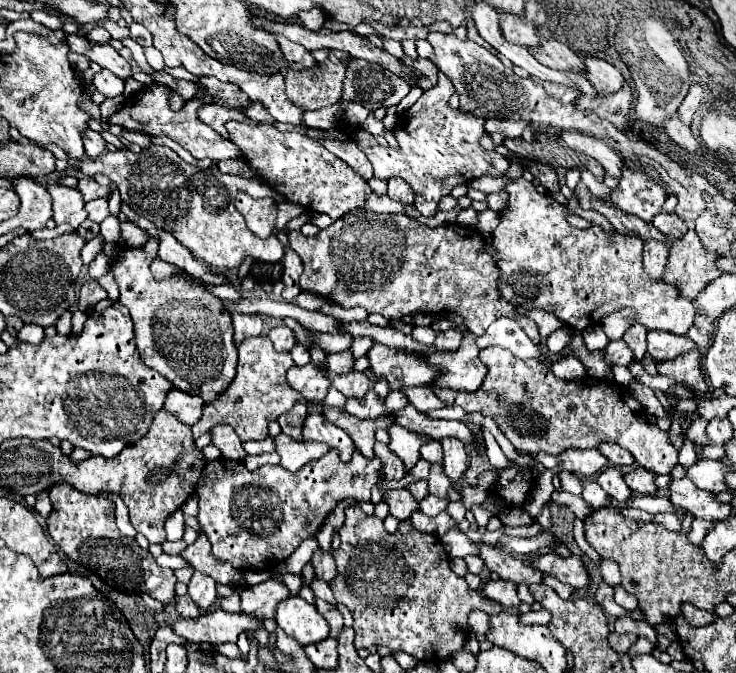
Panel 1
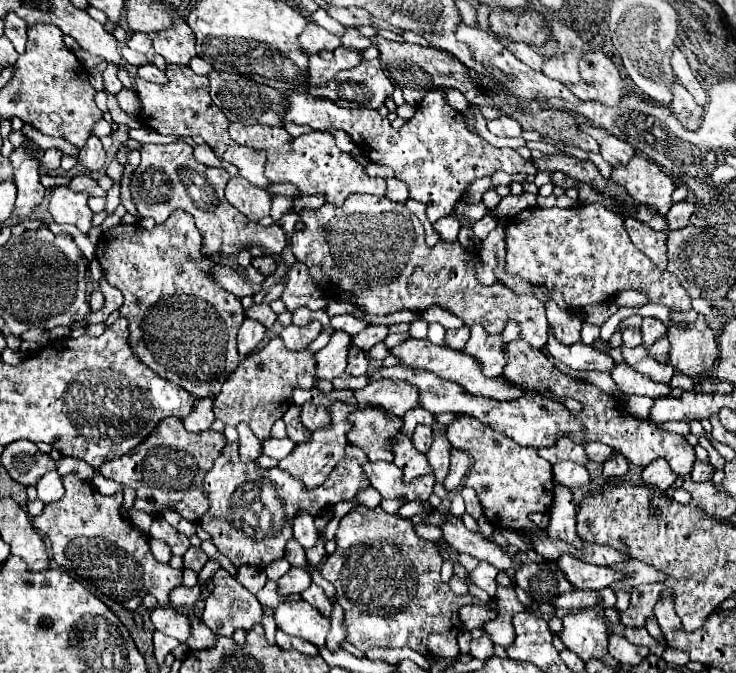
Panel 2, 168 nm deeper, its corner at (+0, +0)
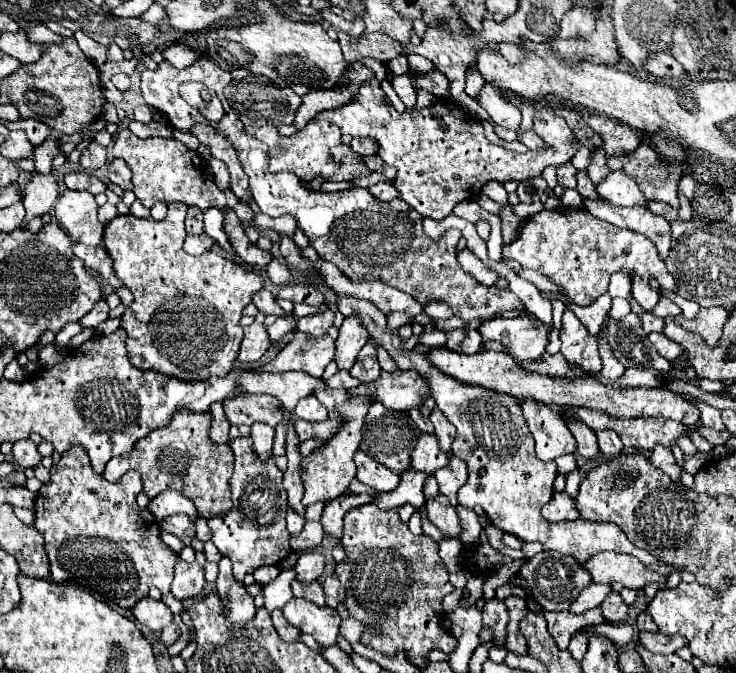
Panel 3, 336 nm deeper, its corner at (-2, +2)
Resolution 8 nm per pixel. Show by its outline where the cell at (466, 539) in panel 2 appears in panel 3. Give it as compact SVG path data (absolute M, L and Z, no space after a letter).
M441 494L435 500L427 500L427 518L447 536L451 538L459 538L461 534L461 524L459 518L455 514L455 508L451 506L451 502L447 498L443 498Z

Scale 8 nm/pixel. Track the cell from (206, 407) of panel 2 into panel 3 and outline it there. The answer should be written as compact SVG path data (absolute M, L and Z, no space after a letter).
M219 402L211 404L211 408L209 408L209 416L211 416L209 438L211 438L215 444L229 444L229 438L227 438L229 424L227 424L227 420L225 420L225 414L223 414L223 408L221 408Z

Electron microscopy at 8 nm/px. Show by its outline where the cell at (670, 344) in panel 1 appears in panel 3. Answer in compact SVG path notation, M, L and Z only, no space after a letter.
M651 332L649 334L649 342L657 348L657 352L667 358L667 360L675 360L677 356L681 356L683 352L683 346L673 342L673 340L667 340L667 336L663 336L661 332Z

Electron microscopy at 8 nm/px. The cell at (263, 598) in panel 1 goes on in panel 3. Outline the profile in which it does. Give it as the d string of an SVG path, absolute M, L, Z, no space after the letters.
M305 552L299 556L293 570L297 572L299 582L309 584L323 574L323 566L325 566L325 558L319 552Z

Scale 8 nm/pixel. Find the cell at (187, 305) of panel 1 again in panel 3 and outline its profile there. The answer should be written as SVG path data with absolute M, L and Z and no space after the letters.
M173 202L169 204L169 212L165 216L165 220L161 222L155 222L153 218L135 218L135 216L115 216L107 226L105 226L105 234L103 234L103 242L105 242L105 248L113 260L113 272L115 276L131 290L133 294L133 302L129 304L129 308L123 312L121 316L121 326L125 328L127 332L127 356L129 356L129 362L135 366L135 368L141 368L141 370L155 370L155 372L163 372L165 376L173 376L173 378L179 378L179 380L185 380L185 382L201 382L201 380L207 380L211 376L227 376L233 368L233 362L237 360L237 354L239 354L239 344L241 344L241 338L243 338L243 326L239 324L241 322L241 316L243 316L243 308L251 302L251 292L257 292L263 288L263 278L259 272L253 272L253 270L247 270L239 264L235 264L231 258L225 258L221 254L215 254L215 252L205 252L201 256L191 256L183 250L183 240L185 240L185 222L187 218L187 206L183 202Z

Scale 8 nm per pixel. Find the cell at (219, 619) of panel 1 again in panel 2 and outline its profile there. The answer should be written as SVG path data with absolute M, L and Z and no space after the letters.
M157 606L153 610L151 622L157 630L165 632L167 636L177 638L179 642L185 642L189 638L189 618L187 618L187 614L175 610L175 608Z

